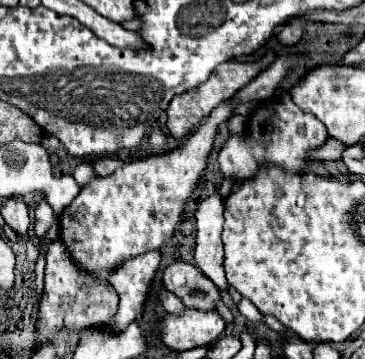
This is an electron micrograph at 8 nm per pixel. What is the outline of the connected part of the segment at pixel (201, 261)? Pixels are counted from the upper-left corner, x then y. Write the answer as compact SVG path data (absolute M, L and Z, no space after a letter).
M212 194L200 200L196 210L196 246L194 246L194 262L196 266L208 274L208 278L222 290L228 292L228 282L222 268L222 212L224 200L220 194Z

